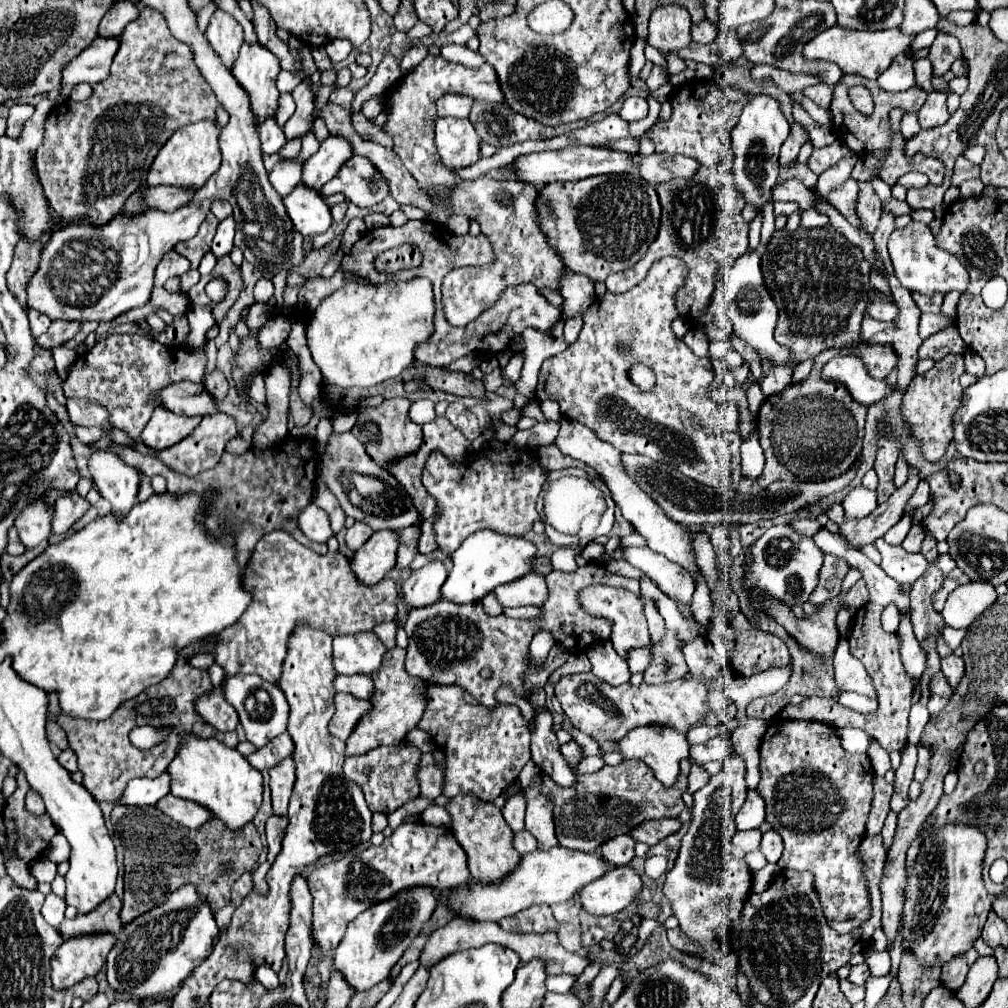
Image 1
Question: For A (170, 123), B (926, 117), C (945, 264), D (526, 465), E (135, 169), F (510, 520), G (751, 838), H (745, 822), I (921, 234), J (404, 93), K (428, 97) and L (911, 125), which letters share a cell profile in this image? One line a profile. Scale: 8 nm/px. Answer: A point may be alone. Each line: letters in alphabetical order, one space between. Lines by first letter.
A E
B
C I
D F
G
H
J K
L

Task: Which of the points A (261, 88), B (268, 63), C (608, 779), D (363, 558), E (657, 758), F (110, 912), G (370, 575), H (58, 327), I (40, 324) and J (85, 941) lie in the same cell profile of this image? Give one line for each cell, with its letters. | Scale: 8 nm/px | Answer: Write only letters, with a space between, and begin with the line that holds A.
A B
C
D G
E
F
H
I
J

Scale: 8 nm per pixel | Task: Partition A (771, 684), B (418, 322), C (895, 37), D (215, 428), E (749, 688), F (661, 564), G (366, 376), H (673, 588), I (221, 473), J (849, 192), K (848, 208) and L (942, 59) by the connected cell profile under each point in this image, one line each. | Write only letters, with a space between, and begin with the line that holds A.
A E
B G
C
D
F H
I
J K
L

